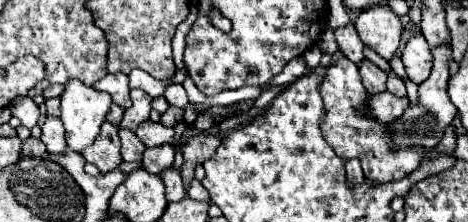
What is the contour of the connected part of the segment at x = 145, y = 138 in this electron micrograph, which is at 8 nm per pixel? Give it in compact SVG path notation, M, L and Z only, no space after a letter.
M143 122L139 124L139 128L135 130L137 138L147 146L147 148L155 148L155 146L163 146L163 144L173 144L173 136L175 136L175 130L173 128L167 128L159 122Z

